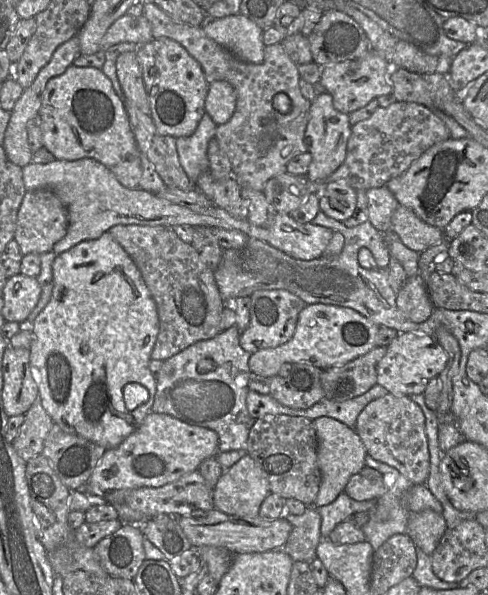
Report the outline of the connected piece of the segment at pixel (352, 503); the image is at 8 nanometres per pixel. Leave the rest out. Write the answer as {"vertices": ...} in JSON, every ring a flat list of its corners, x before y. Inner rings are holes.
{"vertices":[[344,491,330,504,317,507,313,506,321,516,322,540,327,539,331,531,340,522,344,522,360,512,373,511,376,499,357,501,350,498]]}

